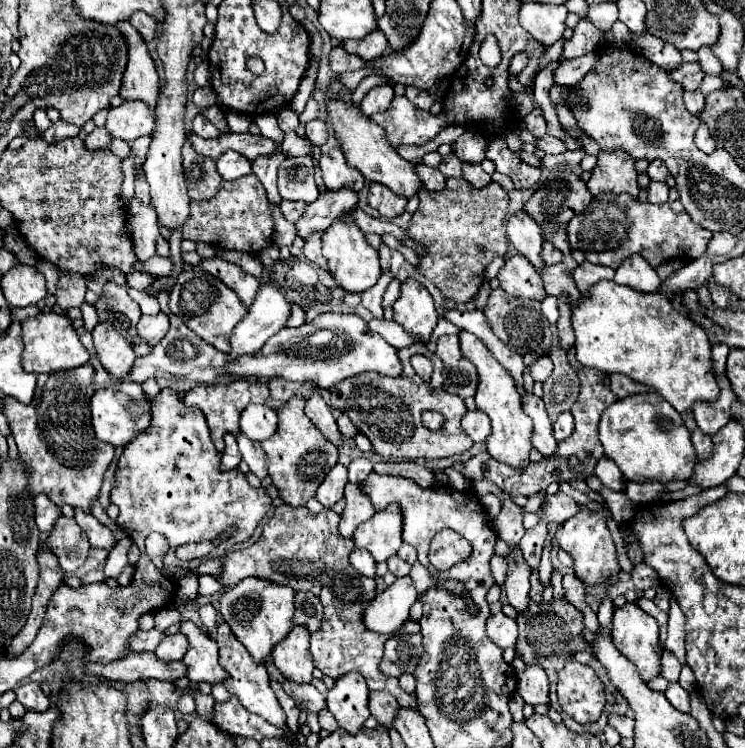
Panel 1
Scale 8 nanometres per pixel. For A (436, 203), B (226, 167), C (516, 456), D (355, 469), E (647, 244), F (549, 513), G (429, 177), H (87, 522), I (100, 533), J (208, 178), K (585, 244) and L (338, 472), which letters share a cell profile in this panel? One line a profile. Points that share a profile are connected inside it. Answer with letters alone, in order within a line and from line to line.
A
B
C
D
E K
F
G
H I
J
L

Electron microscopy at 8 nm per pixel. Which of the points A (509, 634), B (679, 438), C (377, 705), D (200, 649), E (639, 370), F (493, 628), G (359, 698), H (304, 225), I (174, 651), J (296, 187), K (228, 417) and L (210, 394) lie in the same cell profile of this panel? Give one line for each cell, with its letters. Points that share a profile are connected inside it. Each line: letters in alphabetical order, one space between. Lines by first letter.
A F
B
C
D
E
G
H
I
J
K L

